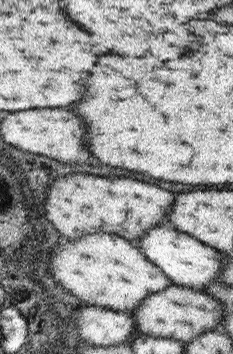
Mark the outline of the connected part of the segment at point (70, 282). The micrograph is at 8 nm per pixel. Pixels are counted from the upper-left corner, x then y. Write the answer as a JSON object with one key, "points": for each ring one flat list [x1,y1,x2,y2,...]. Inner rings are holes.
{"points":[[95,232,94,234,87,234,78,240,60,243,52,253,49,269,55,280,60,282,66,290,72,292,74,296,81,299,82,303,112,311,132,313,132,310,136,311,140,307,140,304,147,296,173,285,173,281,166,272,150,259,147,259,133,241,110,233]]}

